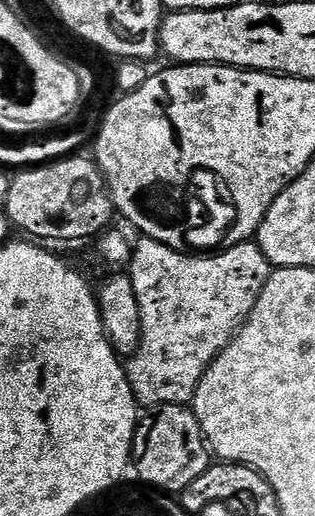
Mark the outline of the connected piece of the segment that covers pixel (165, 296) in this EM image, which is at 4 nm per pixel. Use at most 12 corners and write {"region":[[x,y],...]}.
{"region":[[254,241],[133,244],[143,408],[186,405],[272,268]]}

